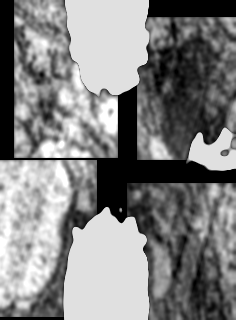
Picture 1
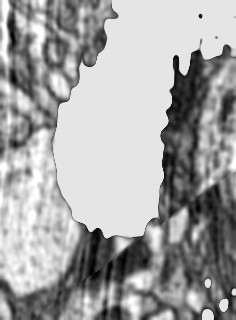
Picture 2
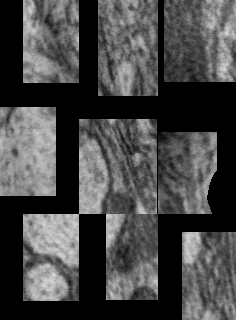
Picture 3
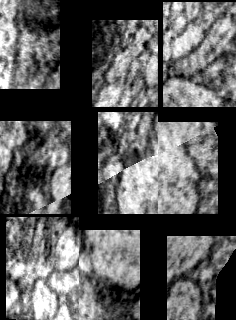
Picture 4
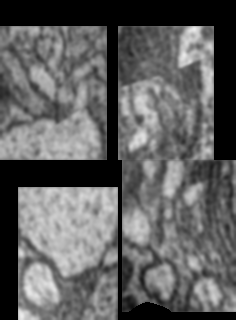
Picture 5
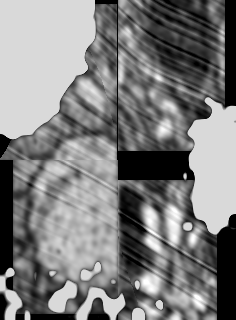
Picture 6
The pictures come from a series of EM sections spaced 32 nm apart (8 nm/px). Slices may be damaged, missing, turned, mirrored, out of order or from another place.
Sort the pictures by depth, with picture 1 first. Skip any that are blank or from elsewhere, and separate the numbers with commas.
1, 3, 2, 6, 4, 5

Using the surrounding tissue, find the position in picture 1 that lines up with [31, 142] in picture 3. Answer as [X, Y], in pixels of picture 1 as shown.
[16, 179]

